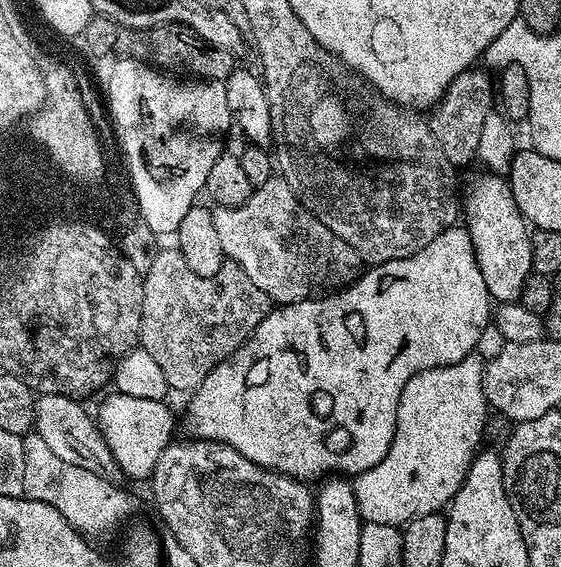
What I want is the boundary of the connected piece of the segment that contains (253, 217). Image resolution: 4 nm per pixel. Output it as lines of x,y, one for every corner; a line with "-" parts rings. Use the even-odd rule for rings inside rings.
271,177
257,184
251,190
248,201
239,207
214,207
212,214
216,225
216,234
220,237
220,249
229,262
240,265
244,273
264,293
268,293
271,304
299,303
311,298
315,293
326,293
331,289
350,286
364,270
364,261
324,221
320,221
299,199
298,194
281,177

